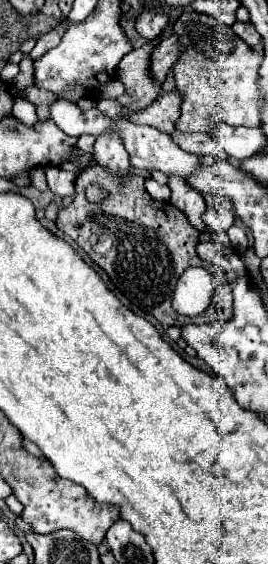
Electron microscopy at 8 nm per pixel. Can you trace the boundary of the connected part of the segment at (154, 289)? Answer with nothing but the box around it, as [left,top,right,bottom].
[56,166,232,328]

